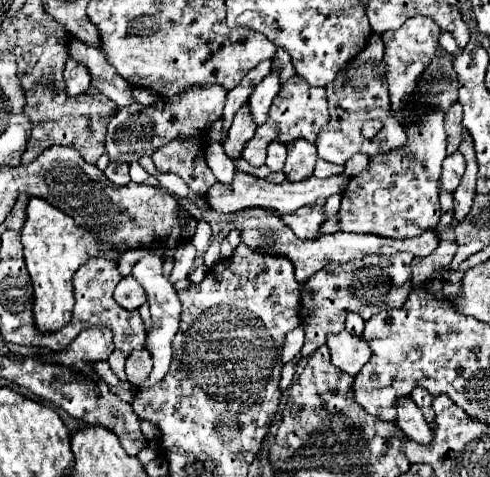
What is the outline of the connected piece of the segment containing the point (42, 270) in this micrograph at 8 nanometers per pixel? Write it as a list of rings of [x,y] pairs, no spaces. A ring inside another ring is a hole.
[[[29,197],[27,219],[21,229],[21,245],[25,249],[25,263],[35,289],[35,325],[43,331],[57,331],[71,319],[75,303],[71,291],[73,273],[91,257],[107,255],[109,249],[101,249],[97,239],[87,229],[77,227],[71,217],[65,217],[65,213],[37,197]]]

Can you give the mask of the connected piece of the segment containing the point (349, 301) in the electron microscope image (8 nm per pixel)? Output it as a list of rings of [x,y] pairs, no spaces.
[[[329,263],[325,269],[317,271],[301,289],[301,301],[303,301],[303,329],[305,329],[305,345],[301,349],[301,355],[311,355],[319,345],[325,343],[327,333],[339,333],[343,331],[345,315],[349,311],[361,315],[363,319],[371,319],[375,313],[379,313],[381,307],[401,307],[407,301],[407,295],[411,291],[411,283],[407,281],[403,287],[393,287],[389,277],[385,275],[385,267],[367,267],[367,277],[361,277],[357,273],[353,263]]]

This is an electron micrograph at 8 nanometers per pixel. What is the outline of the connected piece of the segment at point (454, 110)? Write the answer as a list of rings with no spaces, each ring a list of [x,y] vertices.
[[[455,103],[447,113],[445,113],[445,131],[447,131],[447,153],[455,153],[459,143],[461,143],[461,135],[463,135],[463,125],[461,125],[461,117],[463,117],[463,109],[461,103]]]

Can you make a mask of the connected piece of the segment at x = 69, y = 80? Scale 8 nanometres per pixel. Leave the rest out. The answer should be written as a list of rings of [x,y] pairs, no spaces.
[[[73,59],[65,63],[65,83],[67,83],[67,95],[75,97],[79,93],[85,93],[89,89],[89,73],[85,67],[77,65]]]

